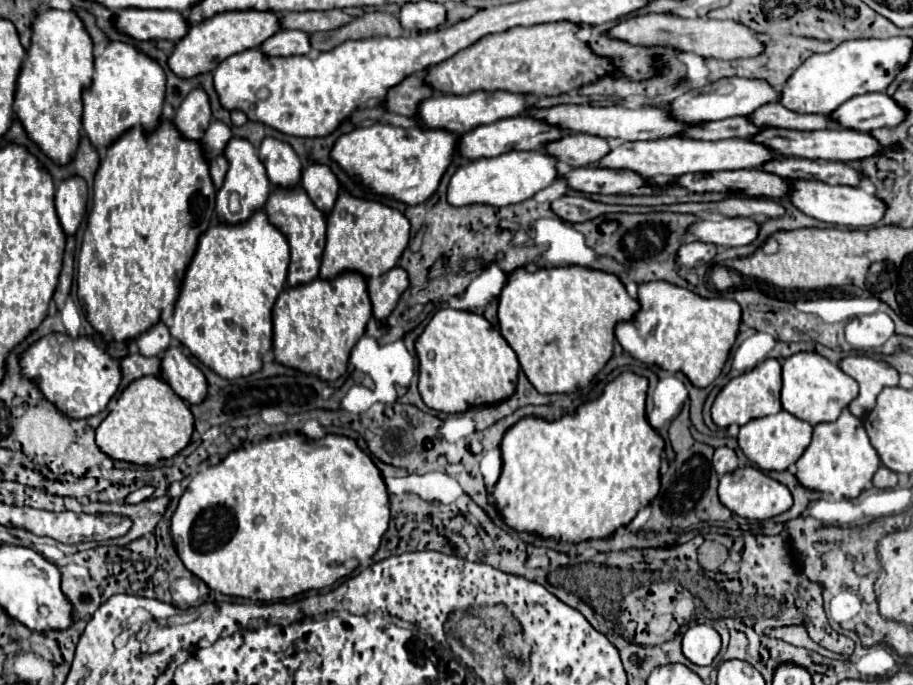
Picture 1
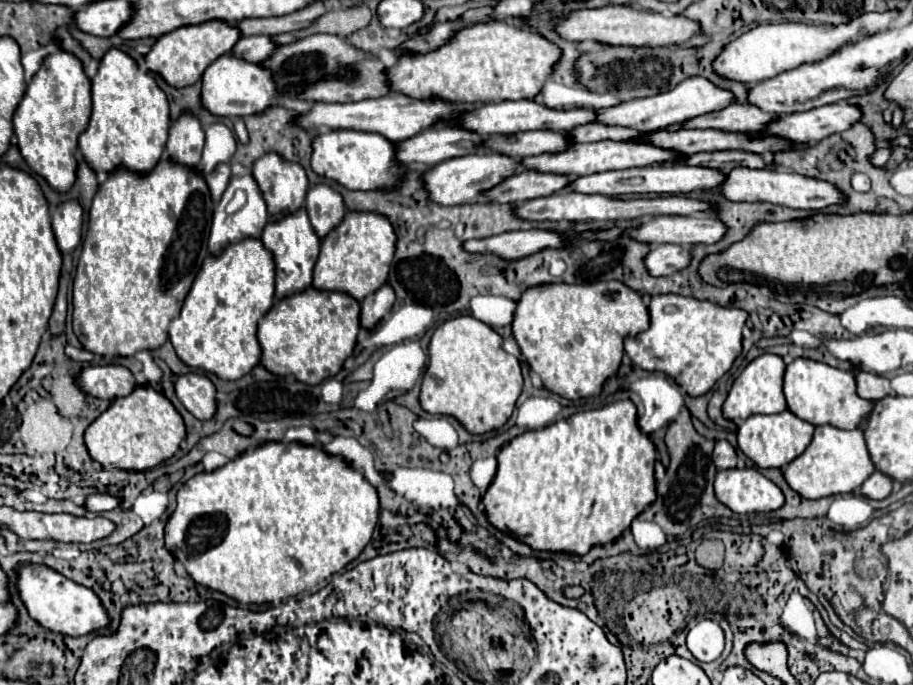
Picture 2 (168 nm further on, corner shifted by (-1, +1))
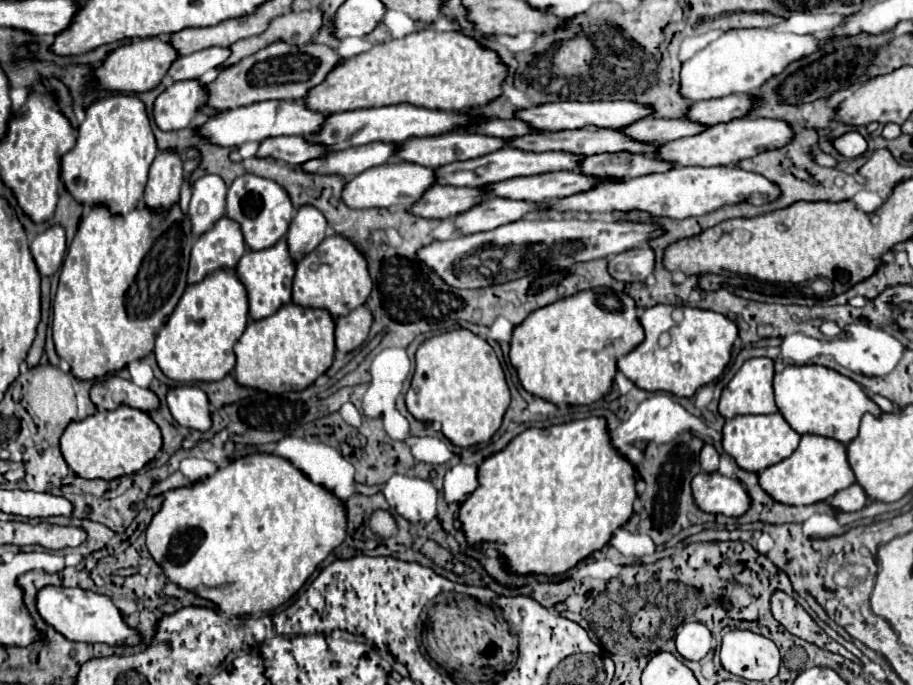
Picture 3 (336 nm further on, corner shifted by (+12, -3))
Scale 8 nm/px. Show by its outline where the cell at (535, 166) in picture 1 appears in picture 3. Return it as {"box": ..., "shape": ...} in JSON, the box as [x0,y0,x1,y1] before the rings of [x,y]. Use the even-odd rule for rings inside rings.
{"box":[342,161,436,209],"shape":[[[388,161],[384,165],[376,165],[372,169],[366,169],[364,173],[356,175],[354,179],[346,181],[342,187],[342,201],[352,209],[368,209],[368,207],[404,207],[408,209],[412,203],[416,203],[422,193],[432,187],[436,181],[434,169],[412,165],[406,161]]]}

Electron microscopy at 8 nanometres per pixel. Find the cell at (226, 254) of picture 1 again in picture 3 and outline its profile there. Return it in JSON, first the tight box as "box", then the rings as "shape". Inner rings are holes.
{"box":[154,269,248,383],"shape":[[[218,269],[196,285],[188,285],[172,317],[156,337],[154,355],[162,373],[180,383],[220,381],[232,373],[234,343],[248,325],[248,299],[234,271]]]}

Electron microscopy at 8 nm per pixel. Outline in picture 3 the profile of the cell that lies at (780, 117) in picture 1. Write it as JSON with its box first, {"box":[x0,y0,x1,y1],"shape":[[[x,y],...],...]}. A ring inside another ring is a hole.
{"box":[622,117,704,143],"shape":[[[644,117],[638,119],[622,129],[624,135],[638,143],[668,143],[680,137],[688,137],[692,133],[704,131],[700,123],[692,123],[688,119],[654,119],[654,117]]]}

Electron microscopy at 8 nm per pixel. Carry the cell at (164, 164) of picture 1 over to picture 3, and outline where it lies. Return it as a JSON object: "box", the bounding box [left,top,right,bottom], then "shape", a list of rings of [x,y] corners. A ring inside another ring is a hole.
{"box":[52,205,194,381],"shape":[[[100,205],[92,207],[82,217],[78,233],[72,239],[62,265],[52,317],[52,339],[56,353],[70,365],[70,371],[78,381],[94,381],[108,373],[116,373],[128,363],[146,357],[154,349],[156,333],[166,325],[186,289],[186,271],[192,245],[194,235],[190,221],[182,215],[178,205],[160,215],[140,207],[122,217],[110,215],[110,211]]]}

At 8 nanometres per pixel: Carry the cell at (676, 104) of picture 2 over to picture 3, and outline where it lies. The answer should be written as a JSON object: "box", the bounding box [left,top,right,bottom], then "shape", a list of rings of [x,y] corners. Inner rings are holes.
{"box":[514,101,652,131],"shape":[[[558,101],[558,103],[544,103],[528,109],[520,109],[514,113],[516,119],[524,121],[528,127],[536,131],[562,131],[562,129],[580,129],[588,123],[594,123],[598,127],[606,129],[620,129],[624,125],[630,125],[636,119],[648,117],[652,111],[646,105],[636,105],[632,101],[590,101],[590,103],[580,103],[580,101]]]}

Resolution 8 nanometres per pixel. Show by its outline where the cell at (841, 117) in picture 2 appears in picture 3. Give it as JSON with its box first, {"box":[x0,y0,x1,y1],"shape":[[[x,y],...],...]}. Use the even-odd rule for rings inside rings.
{"box":[656,117,794,167],"shape":[[[742,117],[736,121],[706,127],[698,135],[690,135],[690,137],[662,143],[656,149],[656,159],[662,159],[662,161],[674,163],[674,165],[700,165],[700,167],[730,165],[730,163],[738,163],[742,159],[754,157],[756,153],[760,153],[764,149],[776,149],[780,145],[786,145],[792,139],[792,135],[794,135],[792,127],[784,121],[762,119],[762,117],[754,117],[754,119]]]}

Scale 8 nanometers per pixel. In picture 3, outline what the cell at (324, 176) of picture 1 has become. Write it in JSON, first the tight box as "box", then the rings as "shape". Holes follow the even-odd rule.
{"box":[286,205,326,263],"shape":[[[304,205],[296,211],[290,221],[290,229],[286,233],[288,253],[294,263],[298,263],[304,255],[308,255],[316,245],[326,237],[326,219],[312,205]]]}

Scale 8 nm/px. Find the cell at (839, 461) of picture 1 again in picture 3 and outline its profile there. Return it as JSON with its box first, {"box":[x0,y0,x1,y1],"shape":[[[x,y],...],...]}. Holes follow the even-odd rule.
{"box":[760,435,856,505],"shape":[[[802,435],[798,449],[780,461],[778,465],[766,467],[760,475],[760,487],[774,499],[786,505],[812,505],[818,501],[826,501],[834,493],[850,487],[856,477],[848,465],[846,445],[820,437],[820,435]]]}

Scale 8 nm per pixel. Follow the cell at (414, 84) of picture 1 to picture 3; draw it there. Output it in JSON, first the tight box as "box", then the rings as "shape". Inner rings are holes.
{"box":[204,41,342,109],"shape":[[[280,41],[280,45],[270,45],[260,53],[244,57],[244,61],[220,71],[212,83],[204,85],[208,91],[206,105],[216,109],[232,109],[236,105],[250,105],[252,101],[304,99],[304,93],[320,85],[320,81],[324,81],[324,77],[332,71],[332,67],[340,59],[342,57],[336,55],[326,45],[308,43],[304,47],[294,47],[294,45],[284,45],[284,41]]]}

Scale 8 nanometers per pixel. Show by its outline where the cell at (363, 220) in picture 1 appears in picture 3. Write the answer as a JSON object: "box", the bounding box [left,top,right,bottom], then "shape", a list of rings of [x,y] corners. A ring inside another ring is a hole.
{"box":[292,235,372,319],"shape":[[[340,235],[326,237],[312,253],[296,263],[294,283],[292,283],[292,303],[300,307],[326,309],[334,319],[348,315],[352,309],[366,303],[372,291],[372,281],[368,277],[368,265],[364,255]]]}

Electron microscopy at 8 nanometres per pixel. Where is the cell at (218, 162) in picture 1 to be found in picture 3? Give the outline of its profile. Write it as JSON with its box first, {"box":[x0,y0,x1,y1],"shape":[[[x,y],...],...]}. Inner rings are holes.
{"box":[190,175,226,237],"shape":[[[204,175],[192,187],[192,201],[190,201],[190,223],[194,237],[204,235],[212,225],[224,217],[226,207],[226,185],[222,177]]]}

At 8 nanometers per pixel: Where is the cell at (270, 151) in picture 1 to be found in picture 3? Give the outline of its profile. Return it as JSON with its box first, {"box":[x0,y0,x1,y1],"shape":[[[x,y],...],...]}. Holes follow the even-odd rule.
{"box":[226,175,294,251],"shape":[[[242,175],[228,189],[226,215],[242,225],[240,231],[246,247],[250,251],[260,251],[276,245],[276,241],[280,241],[286,235],[290,219],[294,215],[294,207],[288,193],[284,193],[284,189],[276,181],[256,175]]]}

